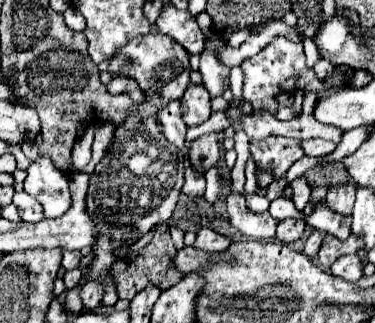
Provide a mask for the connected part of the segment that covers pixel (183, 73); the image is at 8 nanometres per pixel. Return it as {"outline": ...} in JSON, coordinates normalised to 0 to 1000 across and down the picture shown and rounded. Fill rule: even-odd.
{"outline":[[[413,96],[413,102],[392,102],[392,108],[371,108],[355,115],[339,139],[328,139],[307,176],[296,183],[291,220],[307,238],[344,238],[360,245],[371,276],[381,282],[381,294],[392,300],[387,325],[408,325],[419,300],[424,325],[445,325],[461,307],[483,307],[499,263],[504,263],[504,176],[499,164],[488,164],[488,152],[477,152],[477,133],[456,127],[456,115]],[[339,195],[355,195],[344,214],[333,214]]]}

